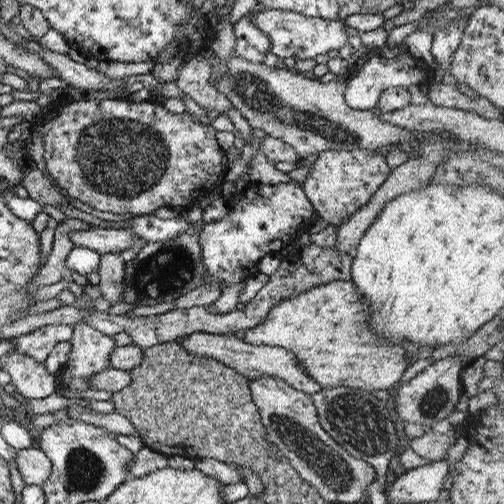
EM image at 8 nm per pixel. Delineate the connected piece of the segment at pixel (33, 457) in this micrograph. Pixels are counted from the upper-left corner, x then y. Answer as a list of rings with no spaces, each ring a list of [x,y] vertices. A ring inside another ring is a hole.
[[[38,448],[18,449],[15,462],[24,482],[28,485],[42,486],[52,471],[50,458]]]

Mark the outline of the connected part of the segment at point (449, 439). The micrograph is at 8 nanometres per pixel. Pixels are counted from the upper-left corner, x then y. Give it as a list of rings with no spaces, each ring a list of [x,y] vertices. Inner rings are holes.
[[[427,430],[423,435],[413,438],[410,447],[420,457],[432,461],[447,458],[448,451],[453,448],[458,437],[457,431],[438,433]]]

